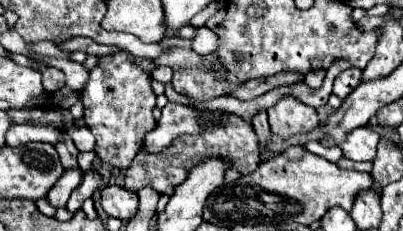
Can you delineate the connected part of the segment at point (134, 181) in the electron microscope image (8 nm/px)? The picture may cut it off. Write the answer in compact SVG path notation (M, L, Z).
M229 115L225 125L209 125L201 135L183 135L177 141L171 143L163 153L151 155L151 153L137 153L131 161L127 173L125 173L125 187L133 193L137 193L141 187L151 185L155 191L171 195L173 189L187 179L187 173L193 165L205 161L207 157L229 157L233 167L241 171L243 175L249 175L259 165L259 149L257 149L257 135L251 127L251 123L243 121L241 117Z

